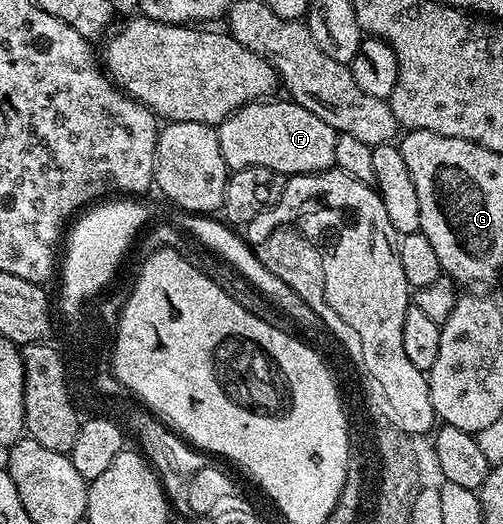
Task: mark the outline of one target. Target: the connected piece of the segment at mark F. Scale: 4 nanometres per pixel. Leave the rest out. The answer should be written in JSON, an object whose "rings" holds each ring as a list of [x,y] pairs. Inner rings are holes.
{"rings":[[[264,98],[244,104],[218,125],[219,145],[228,169],[248,168],[256,164],[277,170],[284,176],[307,176],[310,172],[326,172],[335,168],[339,133],[329,122],[321,122],[317,114],[309,114],[305,106],[290,98]]]}

